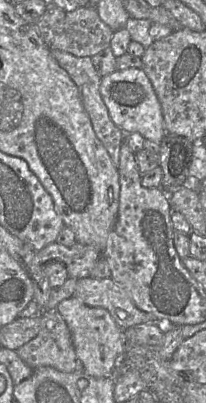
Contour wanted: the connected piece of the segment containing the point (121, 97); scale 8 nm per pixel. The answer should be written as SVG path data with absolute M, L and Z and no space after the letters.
M142 68L116 70L102 77L100 94L111 120L125 135L140 133L145 139L160 144L166 134L163 113L153 86Z

